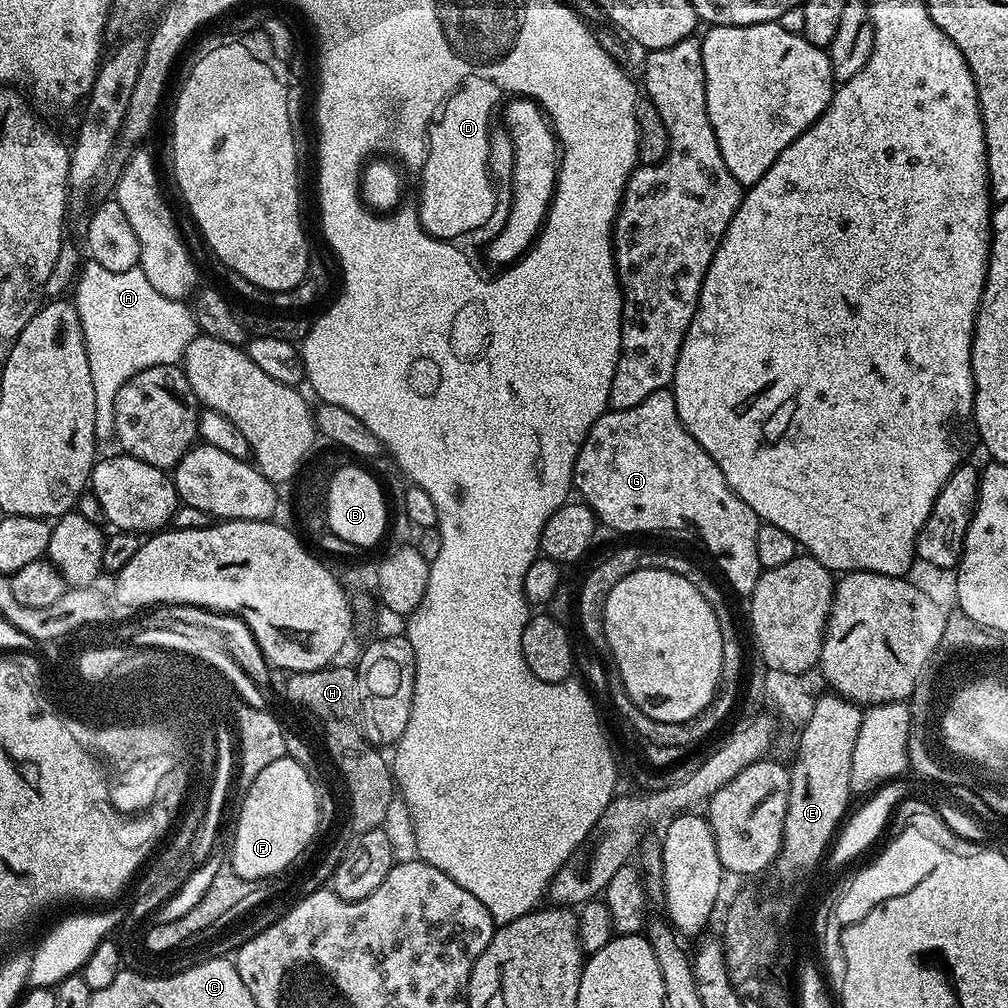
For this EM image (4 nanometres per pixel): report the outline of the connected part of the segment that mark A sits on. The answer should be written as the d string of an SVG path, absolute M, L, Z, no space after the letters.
M88 262L80 272L80 281L76 284L74 303L78 310L78 318L82 322L82 334L86 342L86 354L90 358L90 378L94 378L94 402L100 414L111 414L114 402L118 398L118 390L134 378L142 370L159 364L179 365L184 358L186 346L194 342L198 335L196 315L193 309L183 300L166 298L166 294L158 294L154 286L150 286L150 278L139 266L115 272L106 270L106 266Z

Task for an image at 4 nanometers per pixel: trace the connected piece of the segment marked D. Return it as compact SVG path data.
M470 70L468 77L459 82L460 89L445 102L436 125L428 132L428 157L424 160L424 169L418 172L422 226L434 238L449 242L459 241L459 236L468 236L487 224L492 234L510 230L512 208L516 208L516 136L512 136L512 124L508 124L508 108L512 108L512 104L532 104L532 108L540 112L540 118L546 118L544 128L548 128L548 136L552 136L557 153L566 150L560 137L560 124L556 124L552 108L548 108L540 96L506 92L496 82L496 76L486 76L486 73L475 70Z

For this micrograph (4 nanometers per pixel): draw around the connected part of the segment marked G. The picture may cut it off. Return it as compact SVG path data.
M668 388L650 394L650 398L646 398L638 406L605 411L604 415L598 418L598 422L594 422L586 442L580 447L580 453L572 471L572 478L575 491L577 493L580 491L579 499L591 508L597 521L603 527L605 524L606 527L613 528L616 532L664 532L667 528L680 528L683 524L689 524L700 535L701 542L708 547L709 554L716 559L717 566L724 571L724 576L732 583L733 590L738 595L744 596L743 598L751 597L762 571L758 562L758 530L762 522L754 514L754 510L750 510L750 506L746 506L746 502L742 502L742 498L738 498L738 494L734 494L734 490L730 490L730 486L726 482L726 478L722 478L722 470L718 470L714 458L710 458L710 454L706 454L702 450L702 446L698 446L698 442L686 430L686 426L678 414L676 399L672 397Z

